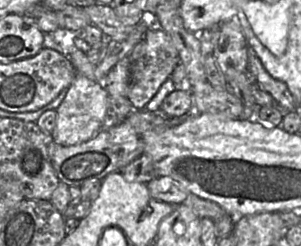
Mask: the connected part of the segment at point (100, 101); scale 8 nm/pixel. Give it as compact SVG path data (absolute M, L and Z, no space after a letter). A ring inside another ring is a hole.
M76 73L74 80L68 88L66 97L57 108L56 127L52 134L53 140L64 146L76 145L90 140L103 128L108 100L109 95L102 82Z

